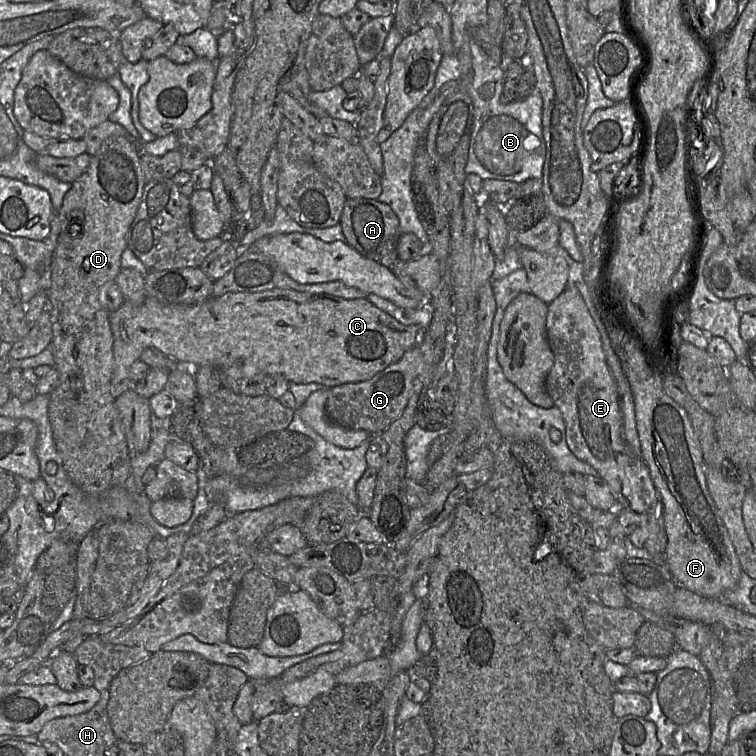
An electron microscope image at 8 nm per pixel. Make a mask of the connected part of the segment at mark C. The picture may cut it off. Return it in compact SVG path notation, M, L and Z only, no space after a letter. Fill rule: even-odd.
M277 288L254 293L229 292L218 297L211 296L194 305L163 304L151 297L146 297L140 306L125 301L117 310L110 312L109 321L113 333L114 358L111 389L115 398L134 388L129 376L130 367L148 347L157 348L185 367L210 365L224 370L233 365L246 365L253 366L267 376L282 376L289 383L316 383L333 388L372 378L399 361L423 337L417 325L399 323L367 299L347 300Z

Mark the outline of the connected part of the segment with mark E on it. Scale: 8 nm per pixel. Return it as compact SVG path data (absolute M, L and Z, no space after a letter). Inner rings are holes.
M567 287L553 302L548 304L546 331L555 363L546 377L545 387L554 405L562 412L569 449L578 459L595 468L598 475L609 484L618 507L628 508L637 513L640 519L639 526L645 530L644 548L652 555L656 564L665 564L665 555L659 551L659 495L644 460L632 458L625 453L625 443L622 437L624 416L621 395L607 365L600 332L576 288Z

